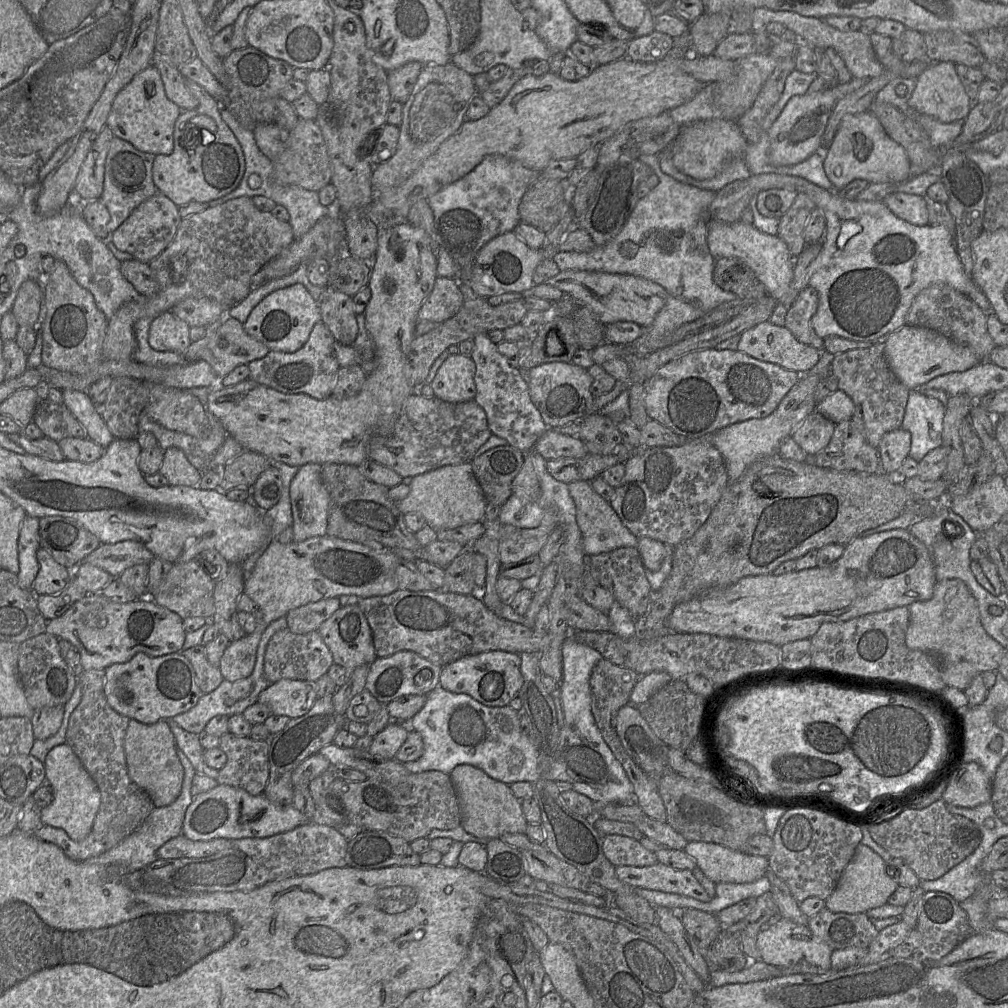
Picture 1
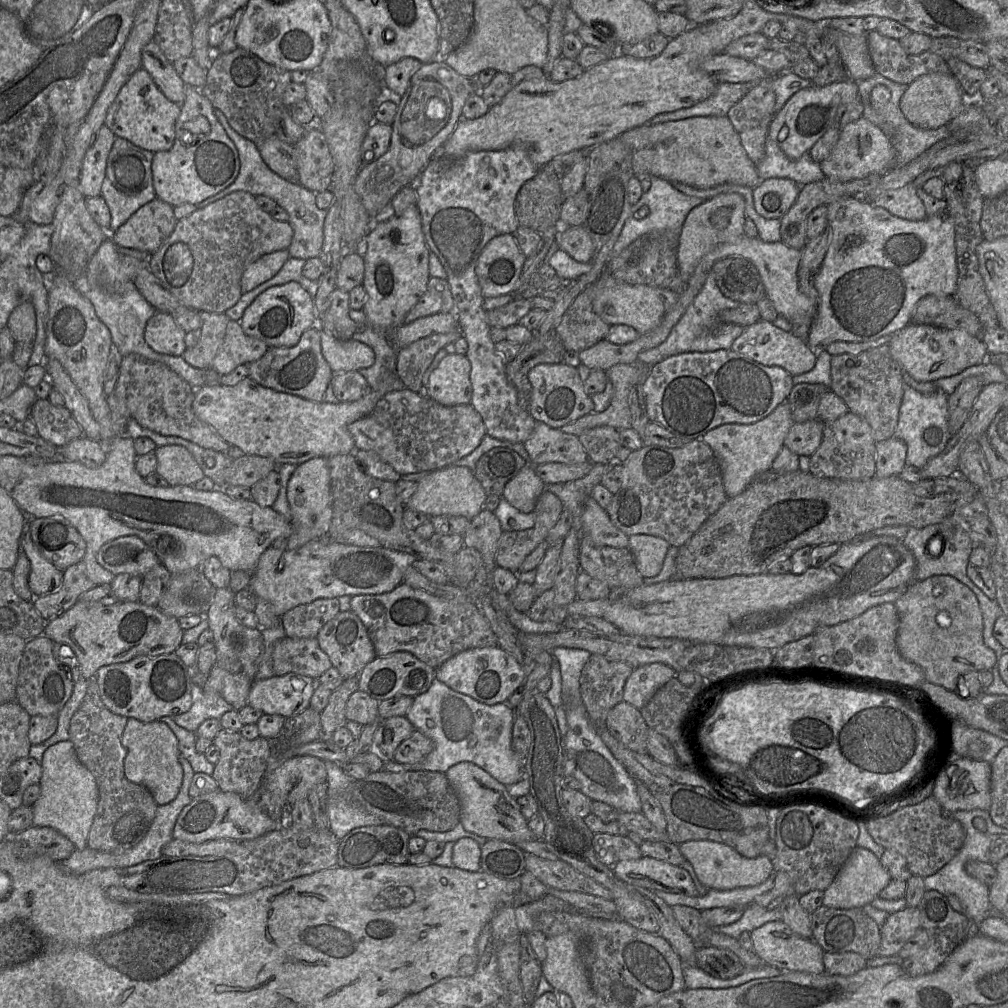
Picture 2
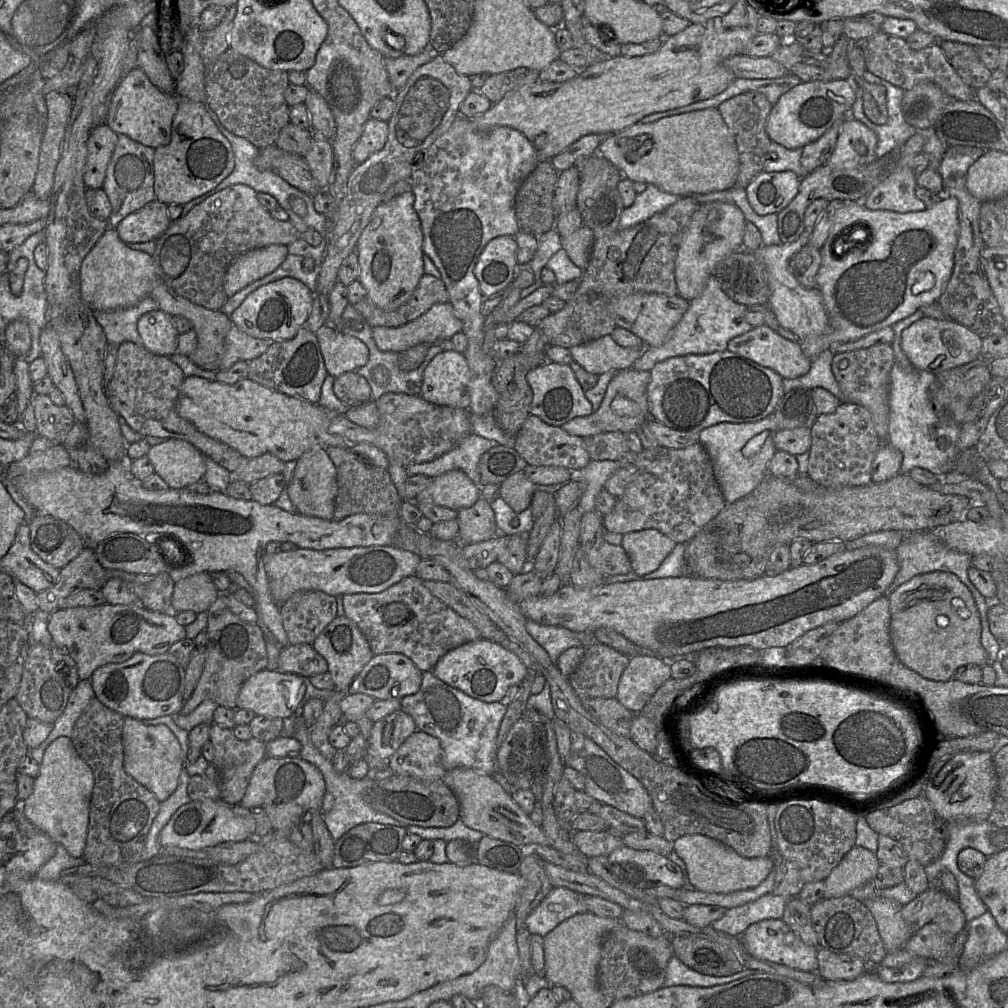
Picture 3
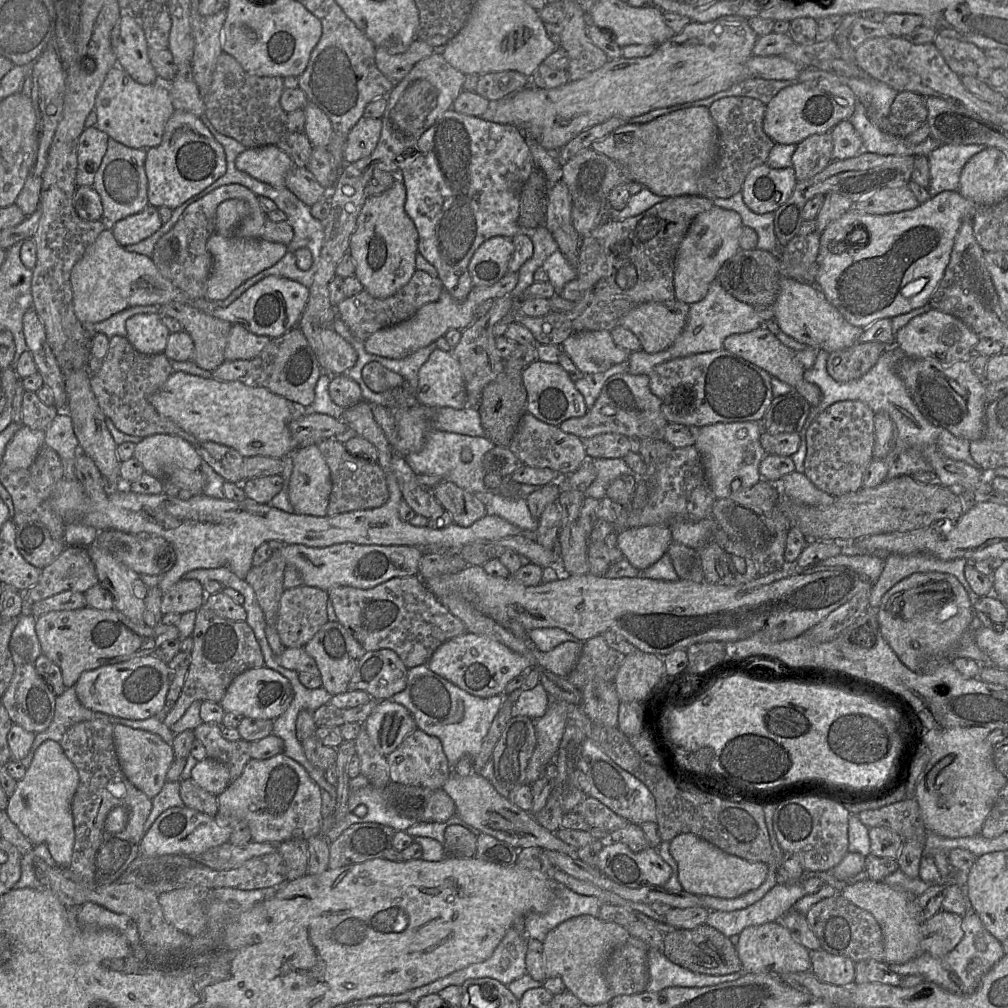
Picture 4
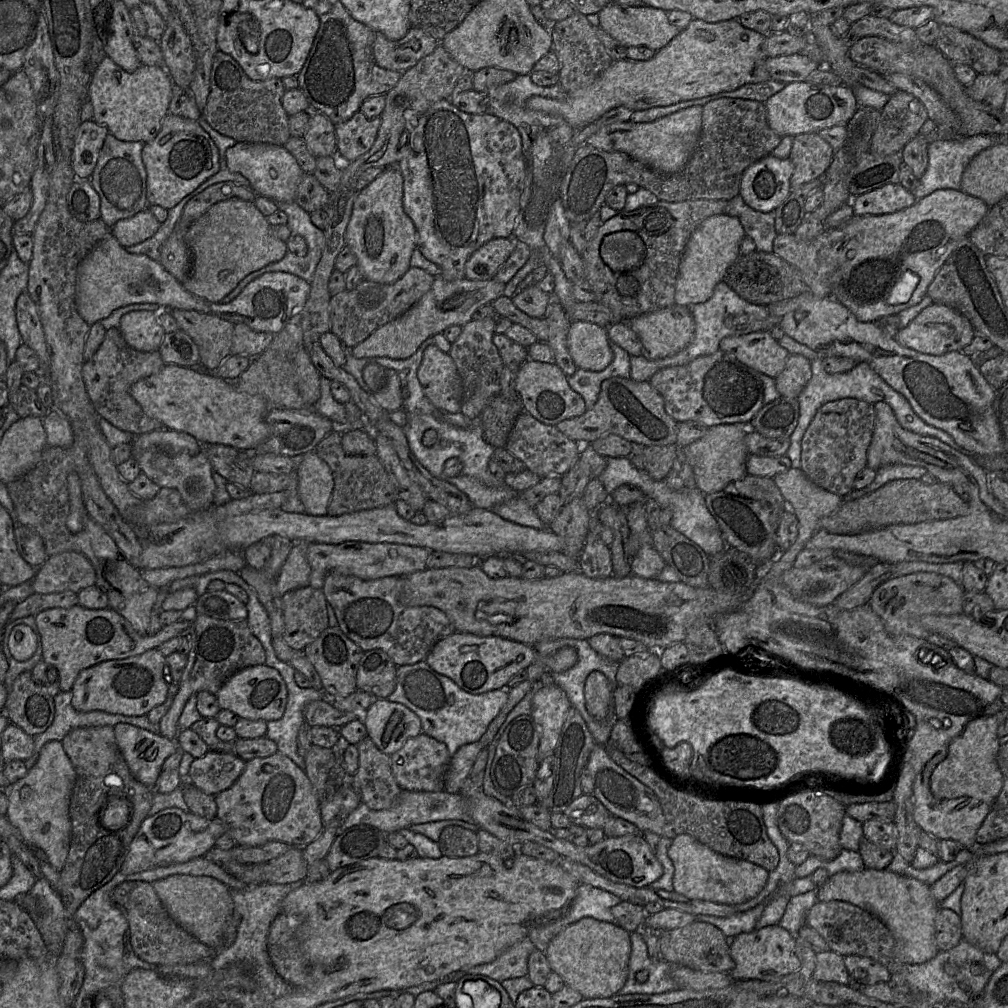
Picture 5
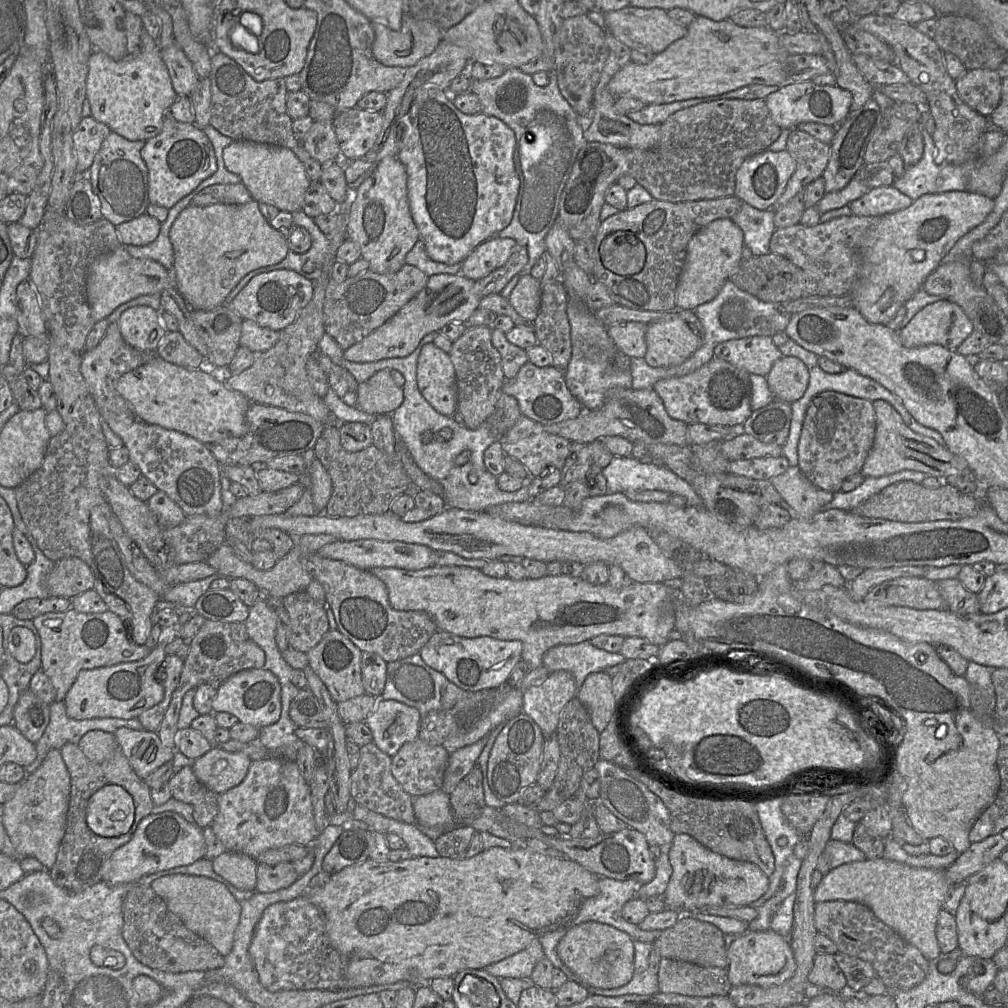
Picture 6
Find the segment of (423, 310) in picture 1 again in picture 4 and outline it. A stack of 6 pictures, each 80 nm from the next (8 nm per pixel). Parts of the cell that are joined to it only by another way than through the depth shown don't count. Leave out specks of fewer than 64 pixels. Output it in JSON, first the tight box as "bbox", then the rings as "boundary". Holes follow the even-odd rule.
{"bbox":[337,269,444,341],"boundary":[[[417,269],[410,281],[395,295],[380,299],[370,295],[365,289],[352,297],[346,297],[337,307],[337,316],[347,325],[352,335],[366,341],[374,332],[399,324],[412,317],[422,306],[437,301],[444,290],[438,277]]]}

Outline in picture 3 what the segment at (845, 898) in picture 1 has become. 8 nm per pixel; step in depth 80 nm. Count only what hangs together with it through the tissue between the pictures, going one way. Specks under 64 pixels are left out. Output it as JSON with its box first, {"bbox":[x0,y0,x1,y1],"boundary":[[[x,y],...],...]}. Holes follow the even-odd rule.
{"bbox":[823,846,879,899],"boundary":[[[853,846],[823,881],[823,899],[850,895],[852,891],[874,879],[879,865],[875,853]]]}

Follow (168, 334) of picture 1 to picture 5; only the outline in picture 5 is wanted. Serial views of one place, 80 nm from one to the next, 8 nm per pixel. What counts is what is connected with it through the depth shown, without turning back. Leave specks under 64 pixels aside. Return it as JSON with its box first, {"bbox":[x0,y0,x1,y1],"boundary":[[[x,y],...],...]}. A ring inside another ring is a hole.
{"bbox":[120,310,164,352],"boundary":[[[148,310],[131,311],[120,320],[120,331],[127,344],[141,352],[158,351],[164,335],[159,314]]]}

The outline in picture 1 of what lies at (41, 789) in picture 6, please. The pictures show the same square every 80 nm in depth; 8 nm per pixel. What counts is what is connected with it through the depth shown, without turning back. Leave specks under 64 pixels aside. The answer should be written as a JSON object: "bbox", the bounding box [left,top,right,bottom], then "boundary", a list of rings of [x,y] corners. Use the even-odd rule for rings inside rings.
{"bbox":[41,743,101,841],"boundary":[[[66,743],[57,745],[48,752],[44,767],[45,783],[52,788],[53,800],[41,809],[42,823],[63,829],[75,841],[83,840],[92,832],[100,807],[101,794],[96,782]]]}

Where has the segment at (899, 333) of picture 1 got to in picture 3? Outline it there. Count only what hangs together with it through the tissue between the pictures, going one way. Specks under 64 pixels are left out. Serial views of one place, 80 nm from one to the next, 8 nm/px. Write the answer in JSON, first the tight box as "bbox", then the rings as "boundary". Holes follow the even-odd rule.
{"bbox":[901,317,982,373],"boundary":[[[922,317],[905,328],[901,334],[901,348],[912,366],[938,373],[962,366],[980,357],[982,338],[965,325],[952,319]]]}

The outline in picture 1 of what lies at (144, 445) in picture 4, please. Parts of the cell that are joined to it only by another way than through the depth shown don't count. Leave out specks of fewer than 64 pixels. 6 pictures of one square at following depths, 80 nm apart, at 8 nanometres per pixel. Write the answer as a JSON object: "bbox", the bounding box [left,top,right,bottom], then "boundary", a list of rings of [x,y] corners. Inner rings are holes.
{"bbox":[158,447,202,487],"boundary":[[[175,447],[164,450],[163,462],[158,473],[165,477],[171,486],[195,487],[202,478],[202,472],[188,461],[181,449]]]}

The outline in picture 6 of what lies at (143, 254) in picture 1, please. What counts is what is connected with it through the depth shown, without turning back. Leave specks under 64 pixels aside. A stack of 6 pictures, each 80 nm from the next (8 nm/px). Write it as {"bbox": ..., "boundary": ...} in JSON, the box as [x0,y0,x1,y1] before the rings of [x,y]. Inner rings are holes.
{"bbox":[116,213,161,246],"boundary":[[[144,213],[119,224],[116,231],[122,245],[145,246],[157,238],[160,226],[161,222],[158,219]]]}

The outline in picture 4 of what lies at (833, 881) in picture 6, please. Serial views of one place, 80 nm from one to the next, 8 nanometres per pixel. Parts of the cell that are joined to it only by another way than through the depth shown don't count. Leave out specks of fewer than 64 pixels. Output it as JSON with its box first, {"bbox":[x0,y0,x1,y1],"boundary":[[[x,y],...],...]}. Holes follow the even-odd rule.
{"bbox":[838,879,923,964],"boundary":[[[870,879],[843,884],[839,886],[838,893],[876,919],[883,935],[885,962],[901,964],[923,953],[920,947],[922,924],[912,916],[912,900],[915,896],[910,896],[904,890],[893,888],[883,881],[875,882]]]}

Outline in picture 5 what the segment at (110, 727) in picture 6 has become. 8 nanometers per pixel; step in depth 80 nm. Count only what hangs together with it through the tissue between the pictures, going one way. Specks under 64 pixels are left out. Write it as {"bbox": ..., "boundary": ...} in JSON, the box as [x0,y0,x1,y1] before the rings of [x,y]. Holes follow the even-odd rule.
{"bbox":[24,692,159,770],"boundary":[[[60,692],[54,698],[55,713],[51,725],[41,734],[34,737],[33,755],[24,761],[27,770],[36,763],[43,745],[49,741],[62,741],[72,730],[82,727],[116,726],[130,724],[132,726],[159,734],[159,725],[152,724],[146,715],[124,716],[109,714],[103,711],[79,712],[72,706],[72,692]]]}

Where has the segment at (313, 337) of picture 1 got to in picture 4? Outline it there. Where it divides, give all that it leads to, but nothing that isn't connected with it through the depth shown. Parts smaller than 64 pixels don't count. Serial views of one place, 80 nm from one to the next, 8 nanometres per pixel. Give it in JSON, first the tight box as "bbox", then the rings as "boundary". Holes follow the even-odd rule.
{"bbox":[242,327,322,408],"boundary":[[[299,327],[271,339],[258,356],[250,360],[250,368],[242,381],[267,388],[290,401],[310,408],[315,399],[315,388],[322,375],[318,358]]]}

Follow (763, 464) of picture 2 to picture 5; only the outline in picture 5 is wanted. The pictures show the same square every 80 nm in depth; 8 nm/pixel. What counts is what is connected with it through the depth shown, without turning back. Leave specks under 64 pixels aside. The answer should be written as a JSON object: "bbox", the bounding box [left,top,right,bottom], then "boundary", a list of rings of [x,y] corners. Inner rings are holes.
{"bbox":[680,423,750,495],"boundary":[[[743,423],[717,425],[710,427],[702,438],[696,440],[685,448],[680,448],[684,449],[687,462],[691,466],[695,476],[696,486],[703,494],[706,495],[721,491],[729,483],[741,480],[747,476],[746,461],[750,454],[745,444],[745,436],[748,431],[748,424]]]}

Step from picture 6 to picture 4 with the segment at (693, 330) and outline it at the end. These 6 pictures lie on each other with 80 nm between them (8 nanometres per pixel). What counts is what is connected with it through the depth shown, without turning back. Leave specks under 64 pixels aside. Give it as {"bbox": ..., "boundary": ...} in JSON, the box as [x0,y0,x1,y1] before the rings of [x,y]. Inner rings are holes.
{"bbox":[619,299,689,353],"boundary":[[[677,299],[642,303],[628,311],[619,325],[637,336],[642,350],[656,353],[669,347],[681,334],[689,307]]]}

